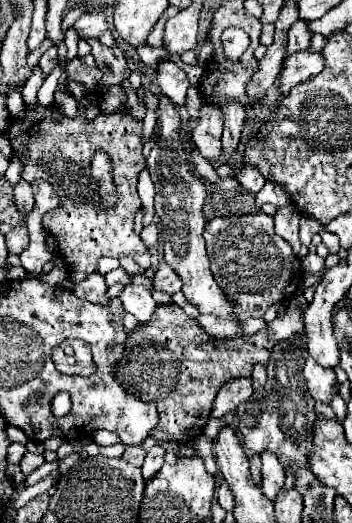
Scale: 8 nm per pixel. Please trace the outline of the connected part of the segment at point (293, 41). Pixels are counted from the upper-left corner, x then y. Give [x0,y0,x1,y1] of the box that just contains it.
[286,20,312,54]

